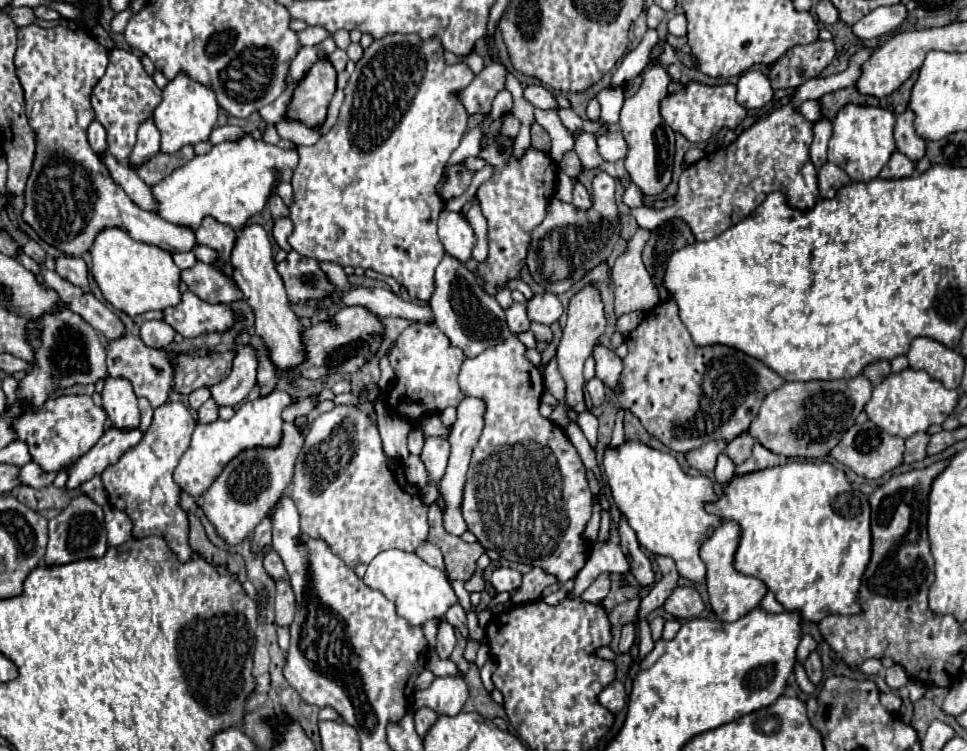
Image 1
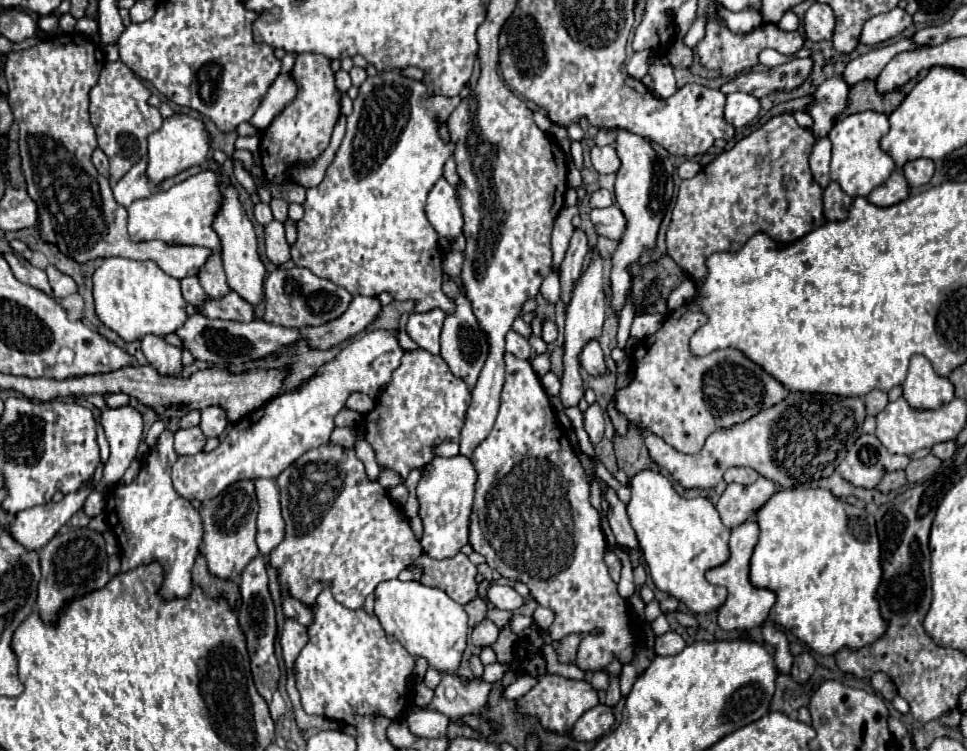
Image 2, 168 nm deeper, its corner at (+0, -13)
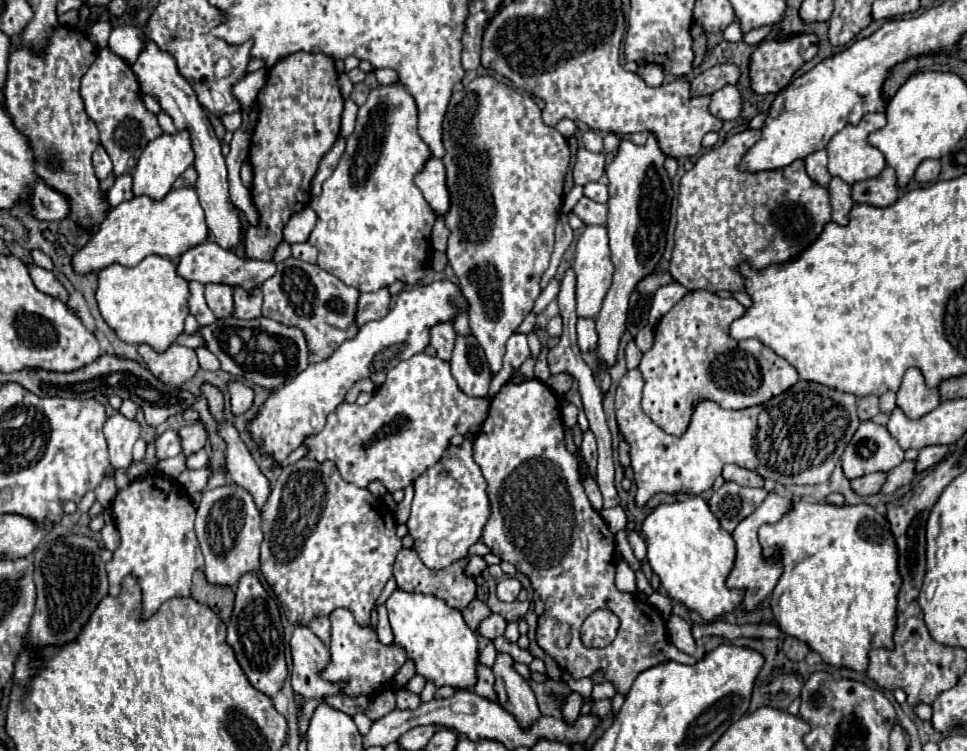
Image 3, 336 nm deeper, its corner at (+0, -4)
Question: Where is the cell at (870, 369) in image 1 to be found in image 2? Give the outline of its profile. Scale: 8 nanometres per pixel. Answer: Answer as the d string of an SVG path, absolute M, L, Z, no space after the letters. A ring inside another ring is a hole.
M874 389L864 397L864 403L866 403L866 413L868 415L878 415L888 405L888 395L884 391Z

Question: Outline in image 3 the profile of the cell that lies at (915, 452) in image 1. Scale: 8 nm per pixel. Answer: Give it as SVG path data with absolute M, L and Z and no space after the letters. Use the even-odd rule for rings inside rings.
M874 472L874 474L866 474L858 480L852 480L852 488L856 494L868 496L868 494L878 494L886 482L888 472Z

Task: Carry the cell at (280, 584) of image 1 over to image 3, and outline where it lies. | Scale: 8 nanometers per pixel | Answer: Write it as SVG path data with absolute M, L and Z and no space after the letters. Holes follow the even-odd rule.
M296 626L290 638L290 650L294 660L294 670L290 674L294 692L302 694L304 698L318 698L328 694L338 694L338 684L330 684L320 680L318 672L322 664L330 660L328 648L308 626Z

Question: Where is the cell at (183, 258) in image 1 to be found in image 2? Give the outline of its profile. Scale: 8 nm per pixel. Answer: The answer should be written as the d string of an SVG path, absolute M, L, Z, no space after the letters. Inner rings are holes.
M186 277L182 279L182 293L186 303L190 303L196 311L202 309L202 305L206 303L206 293L198 283L198 277Z

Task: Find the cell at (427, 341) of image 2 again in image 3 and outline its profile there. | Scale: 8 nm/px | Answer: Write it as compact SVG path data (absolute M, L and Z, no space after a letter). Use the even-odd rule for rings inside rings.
M438 322L430 328L430 346L442 360L450 360L450 352L454 348L454 328L450 322Z

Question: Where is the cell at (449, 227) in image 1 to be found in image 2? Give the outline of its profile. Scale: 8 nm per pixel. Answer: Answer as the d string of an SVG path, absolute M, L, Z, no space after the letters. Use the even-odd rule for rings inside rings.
M444 177L430 189L424 211L432 227L438 231L440 245L448 249L448 243L462 233L462 211L456 199L456 189Z

